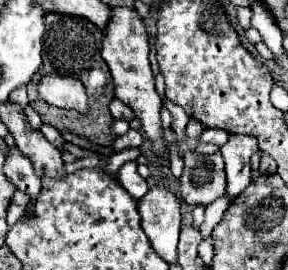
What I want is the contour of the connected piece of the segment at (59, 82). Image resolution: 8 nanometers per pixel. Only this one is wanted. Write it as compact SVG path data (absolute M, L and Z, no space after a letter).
M58 74L44 76L38 92L40 92L40 98L46 100L48 104L54 104L54 106L60 106L60 108L74 108L78 112L88 110L84 86L76 78L58 76Z

